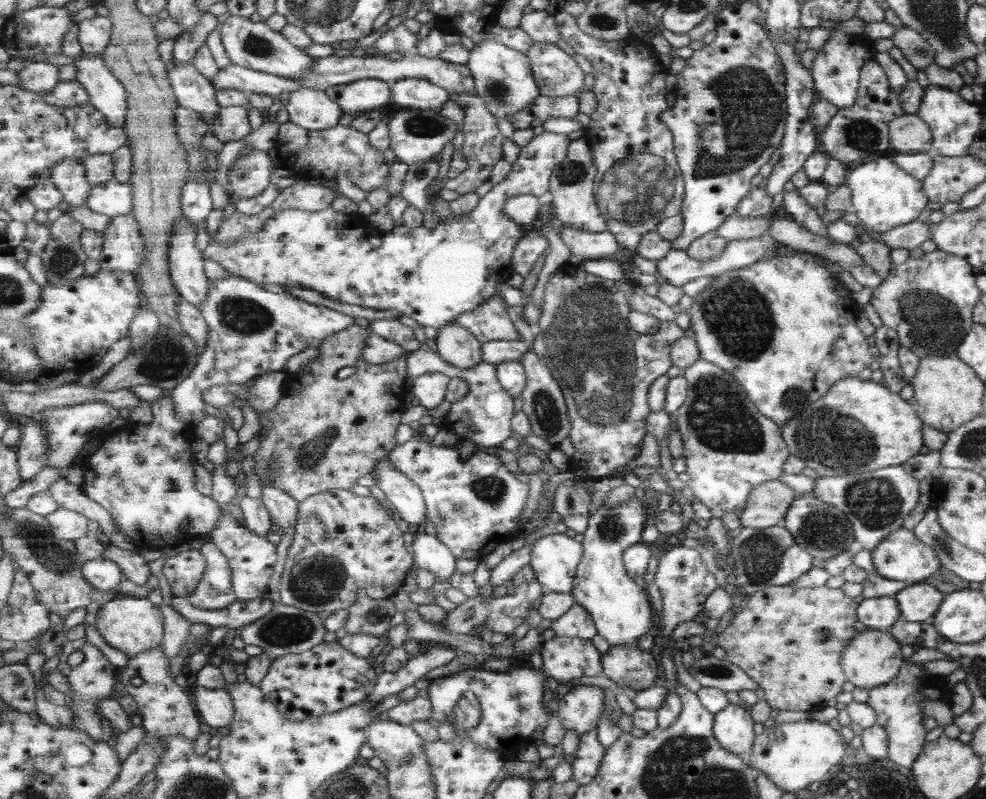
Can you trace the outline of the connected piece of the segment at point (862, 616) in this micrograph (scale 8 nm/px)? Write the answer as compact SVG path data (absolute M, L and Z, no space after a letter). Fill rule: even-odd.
M890 596L863 599L856 606L856 620L867 629L888 632L900 615L898 604Z

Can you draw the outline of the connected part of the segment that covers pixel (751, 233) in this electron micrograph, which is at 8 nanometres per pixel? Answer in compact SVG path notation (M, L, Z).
M731 214L714 233L726 241L747 240L757 238L765 234L770 223L766 217L742 217L738 214Z

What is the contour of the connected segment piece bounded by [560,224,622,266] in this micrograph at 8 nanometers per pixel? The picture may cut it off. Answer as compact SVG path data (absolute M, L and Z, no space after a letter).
M563 224L562 242L571 250L567 263L581 266L583 259L613 258L619 252L618 238L607 230L605 232L591 232L571 228Z

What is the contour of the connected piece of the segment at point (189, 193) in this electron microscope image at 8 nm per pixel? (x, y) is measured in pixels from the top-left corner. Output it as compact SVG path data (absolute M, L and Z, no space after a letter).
M193 174L189 176L183 189L182 209L184 214L195 224L207 220L214 209L210 186L197 182Z

